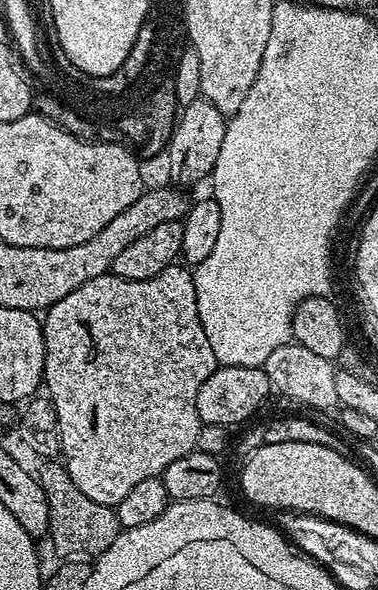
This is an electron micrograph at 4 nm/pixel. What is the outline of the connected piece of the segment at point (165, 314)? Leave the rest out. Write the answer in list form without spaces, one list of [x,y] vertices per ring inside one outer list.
[[[180,263],[166,267],[166,271],[154,275],[154,279],[141,281],[127,281],[113,272],[103,273],[98,275],[98,279],[90,279],[90,283],[82,283],[82,287],[70,291],[66,299],[58,299],[58,303],[54,303],[43,314],[44,379],[42,385],[45,390],[48,388],[46,397],[51,401],[58,419],[60,428],[58,446],[60,445],[61,451],[64,452],[62,464],[67,469],[74,487],[78,487],[82,495],[94,499],[94,503],[115,507],[136,484],[142,483],[142,479],[160,477],[164,469],[170,467],[170,463],[174,463],[174,459],[182,459],[182,455],[196,449],[196,440],[202,426],[198,415],[198,391],[218,366],[214,359],[214,350],[210,348],[210,339],[206,339],[206,331],[202,331],[202,319],[198,315],[198,299],[192,274],[191,268]]]

